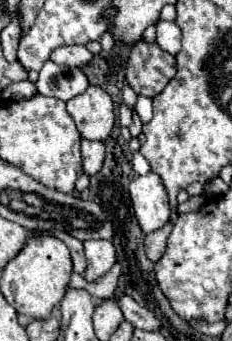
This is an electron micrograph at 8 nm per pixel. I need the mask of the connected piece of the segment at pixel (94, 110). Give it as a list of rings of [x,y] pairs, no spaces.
[[[95,85],[67,101],[67,111],[73,117],[81,137],[89,141],[105,141],[115,123],[111,97]]]

